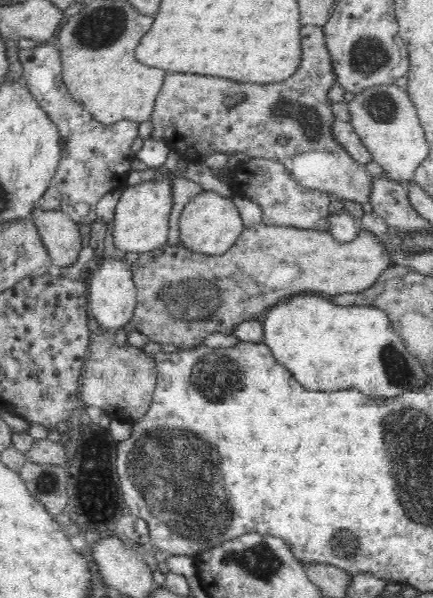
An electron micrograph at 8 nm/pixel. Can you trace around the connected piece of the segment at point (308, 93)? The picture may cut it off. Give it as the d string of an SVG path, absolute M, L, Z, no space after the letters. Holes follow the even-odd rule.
M303 25L300 28L300 62L296 71L278 88L270 88L272 96L250 96L250 84L232 82L226 78L204 78L194 74L166 74L155 108L152 112L151 121L154 131L151 136L165 142L170 149L183 154L188 161L201 161L208 153L200 154L202 150L196 150L196 144L207 144L213 151L238 153L248 158L267 158L281 162L288 172L306 188L322 190L331 197L339 200L350 200L357 203L368 202L371 196L371 182L374 177L366 169L366 165L352 159L330 133L330 124L336 120L332 113L328 99L328 92L334 86L335 76L329 66L329 54L324 40L324 29L321 26ZM228 96L240 96L240 102L236 108L226 110L224 98ZM285 136L286 144L280 145L278 138ZM193 146L193 151L185 151L185 148Z

